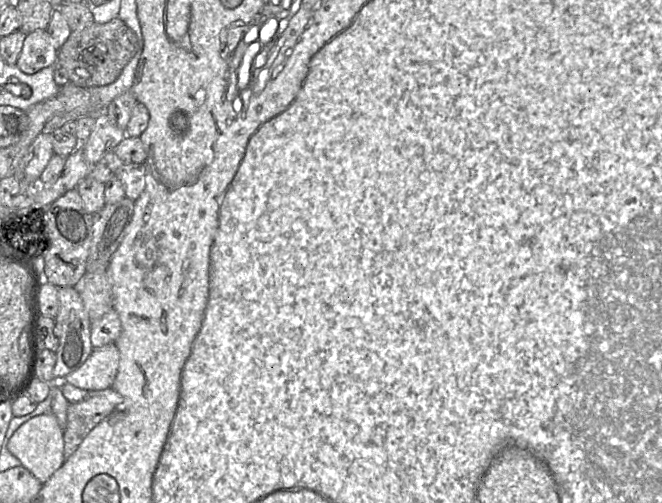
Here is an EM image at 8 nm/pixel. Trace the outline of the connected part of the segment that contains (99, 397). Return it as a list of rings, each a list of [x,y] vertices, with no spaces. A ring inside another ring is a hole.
[[[112,387],[88,392],[84,400],[69,404],[64,429],[64,461],[77,450],[88,433],[123,402],[123,397]]]

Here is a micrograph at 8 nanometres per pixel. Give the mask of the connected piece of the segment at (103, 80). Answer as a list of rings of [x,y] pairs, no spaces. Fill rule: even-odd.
[[[120,19],[106,23],[93,22],[82,30],[71,31],[64,44],[58,49],[57,64],[63,67],[73,84],[90,88],[113,83],[137,51],[135,33]]]

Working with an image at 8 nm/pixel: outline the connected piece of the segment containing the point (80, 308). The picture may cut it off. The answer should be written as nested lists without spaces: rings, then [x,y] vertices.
[[[74,287],[58,288],[59,312],[55,317],[58,338],[54,377],[65,377],[77,370],[93,351],[91,321]]]

